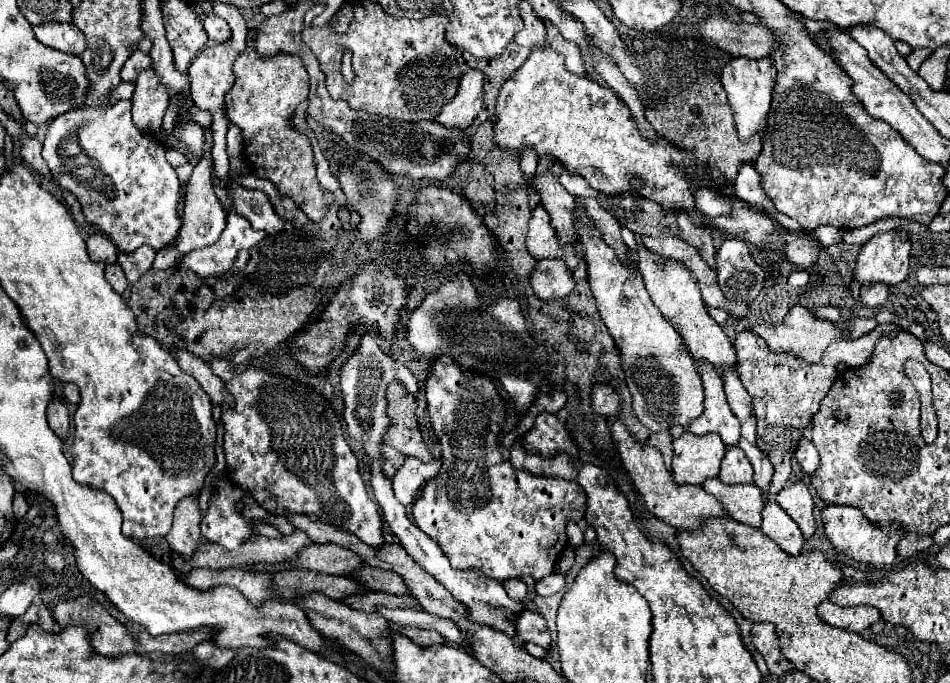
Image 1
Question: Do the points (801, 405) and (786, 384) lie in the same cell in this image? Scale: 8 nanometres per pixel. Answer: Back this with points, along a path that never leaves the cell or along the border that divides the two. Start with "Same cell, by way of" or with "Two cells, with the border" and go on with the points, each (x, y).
Same cell, by way of (794, 406), (794, 399)

